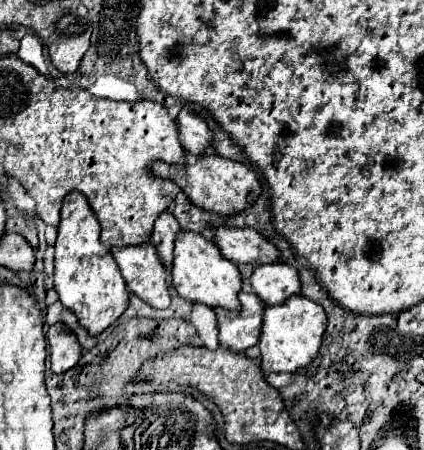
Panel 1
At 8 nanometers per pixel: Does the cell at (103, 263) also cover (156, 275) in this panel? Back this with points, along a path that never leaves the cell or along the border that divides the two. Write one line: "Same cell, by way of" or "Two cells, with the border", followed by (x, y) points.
Two cells, with the border (110, 248), (111, 253), (113, 254), (113, 257), (115, 258), (117, 265), (119, 266), (121, 275), (123, 276), (127, 289), (130, 291), (130, 293)

